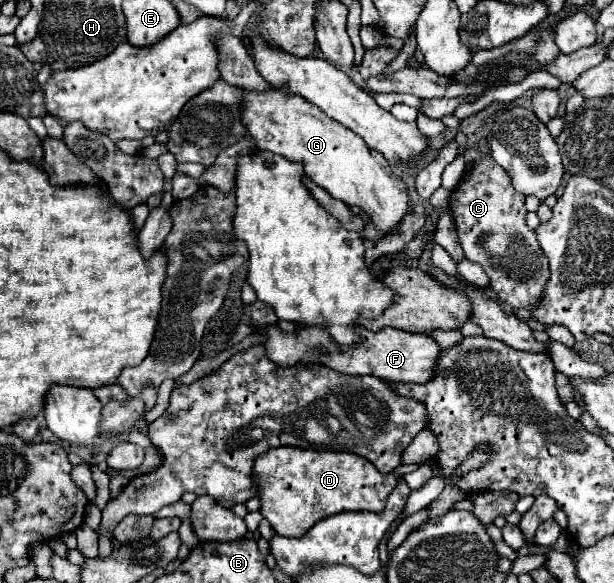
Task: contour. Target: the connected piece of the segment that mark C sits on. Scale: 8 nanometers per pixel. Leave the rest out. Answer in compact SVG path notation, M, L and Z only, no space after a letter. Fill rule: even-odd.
M485 140L477 146L487 152L487 158L475 162L459 188L453 190L451 212L455 216L465 258L481 264L491 278L491 288L497 296L517 310L541 296L549 278L549 264L537 244L535 232L525 224L525 196L513 188L507 172L489 156Z

